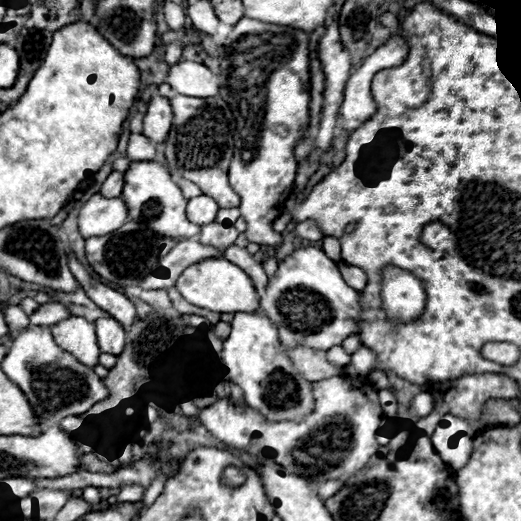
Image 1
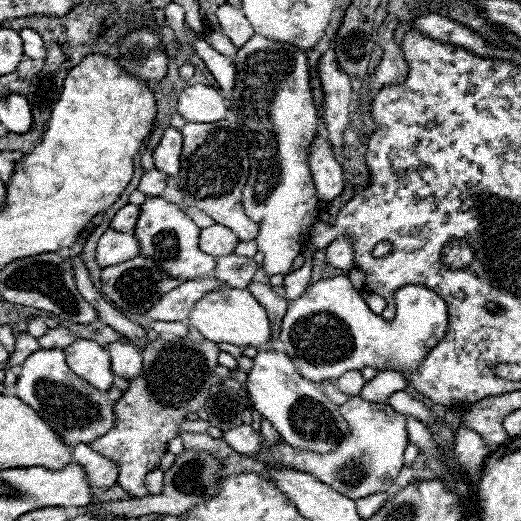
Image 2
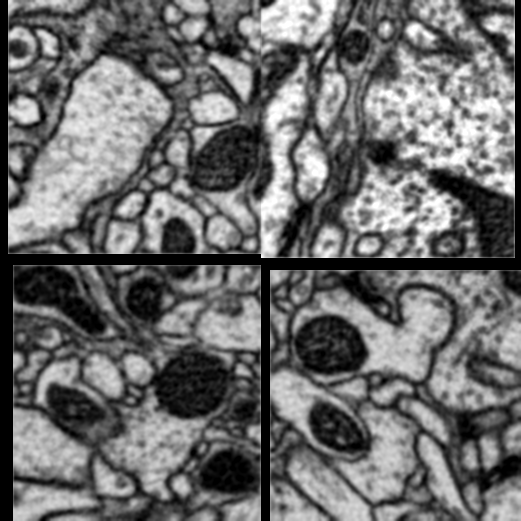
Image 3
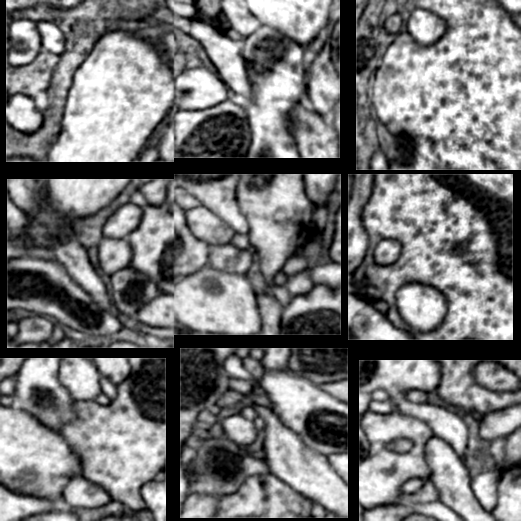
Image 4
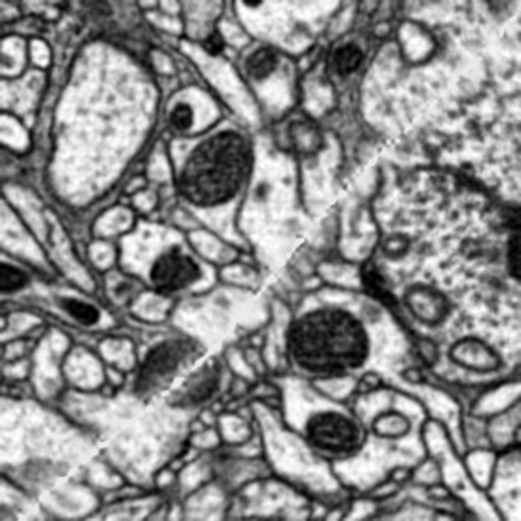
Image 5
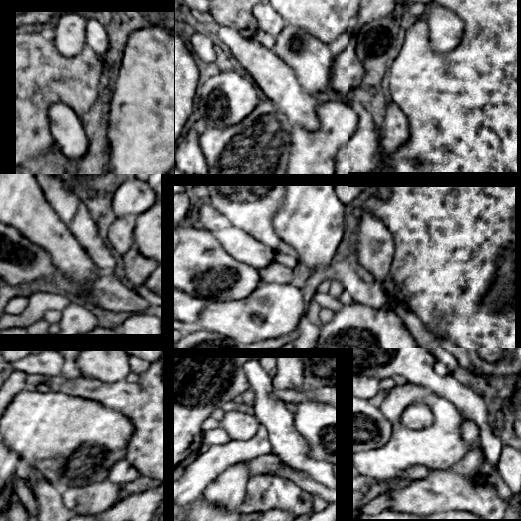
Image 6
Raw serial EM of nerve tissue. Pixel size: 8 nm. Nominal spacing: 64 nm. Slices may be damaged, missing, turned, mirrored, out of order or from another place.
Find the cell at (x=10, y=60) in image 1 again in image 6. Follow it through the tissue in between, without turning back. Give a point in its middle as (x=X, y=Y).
(x=66, y=130)

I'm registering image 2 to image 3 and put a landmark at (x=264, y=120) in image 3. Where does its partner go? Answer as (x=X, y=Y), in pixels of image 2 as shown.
(x=267, y=117)

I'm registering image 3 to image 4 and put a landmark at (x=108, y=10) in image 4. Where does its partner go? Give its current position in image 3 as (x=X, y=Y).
(x=107, y=25)

